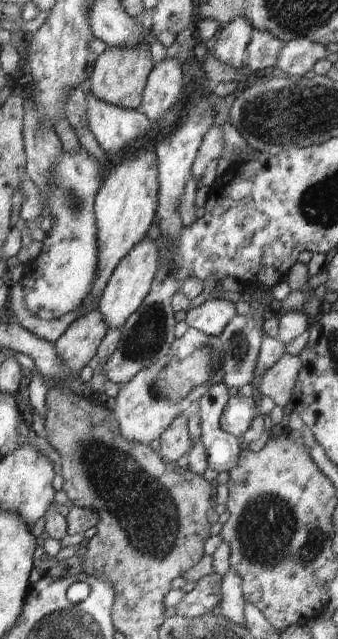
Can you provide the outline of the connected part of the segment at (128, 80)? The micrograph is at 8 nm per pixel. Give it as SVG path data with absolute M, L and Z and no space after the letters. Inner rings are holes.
M144 41L136 47L107 47L94 63L94 71L87 82L88 91L92 91L96 99L102 99L110 105L122 109L140 110L142 93L152 69L150 46Z

